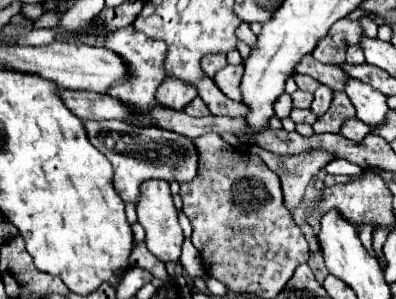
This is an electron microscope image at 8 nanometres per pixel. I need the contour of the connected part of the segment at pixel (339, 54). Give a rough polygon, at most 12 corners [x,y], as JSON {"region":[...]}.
{"region":[[339,20],[311,52],[323,64],[341,66],[363,30]]}

